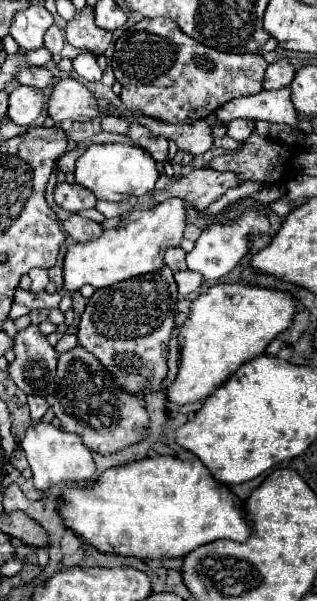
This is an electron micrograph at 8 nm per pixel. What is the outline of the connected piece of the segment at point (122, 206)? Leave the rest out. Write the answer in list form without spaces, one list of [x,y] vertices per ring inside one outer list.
[[[126,199],[126,201],[118,201],[118,203],[110,203],[110,201],[98,201],[96,209],[104,215],[104,217],[120,217],[126,215],[126,211],[134,209],[134,199]]]

